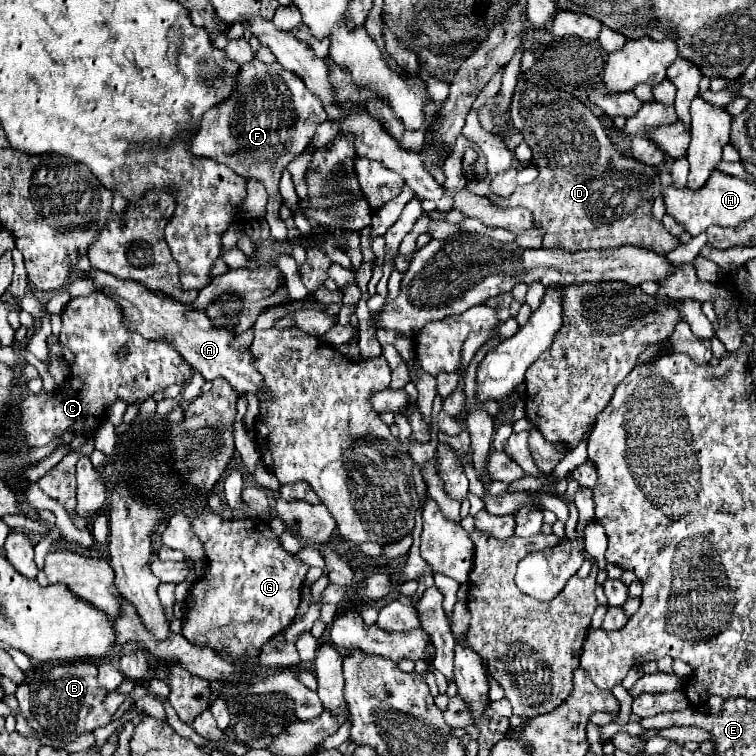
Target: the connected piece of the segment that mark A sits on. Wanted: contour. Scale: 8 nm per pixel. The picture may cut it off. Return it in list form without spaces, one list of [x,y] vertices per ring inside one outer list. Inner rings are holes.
[[[92,269],[88,277],[100,285],[104,293],[118,293],[110,295],[124,311],[128,325],[138,331],[146,339],[162,339],[174,345],[174,349],[182,355],[182,359],[198,369],[204,379],[216,379],[224,377],[238,393],[250,393],[262,401],[262,375],[254,369],[254,355],[248,351],[236,351],[230,343],[236,339],[232,331],[226,327],[214,327],[210,317],[200,311],[188,309],[188,305],[182,305],[162,293],[152,293],[138,281],[122,281],[116,279],[110,273],[102,273],[98,269]]]

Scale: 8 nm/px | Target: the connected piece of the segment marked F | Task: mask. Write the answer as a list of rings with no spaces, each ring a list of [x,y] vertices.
[[[258,59],[242,65],[238,87],[232,95],[202,117],[190,153],[196,157],[214,157],[244,179],[258,179],[268,191],[266,221],[272,237],[282,241],[286,237],[286,225],[280,219],[280,203],[276,203],[280,201],[278,181],[282,169],[306,149],[316,127],[328,119],[326,111],[298,75],[282,69],[278,63],[266,65]]]

